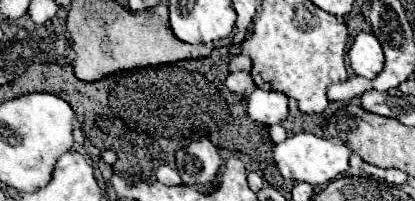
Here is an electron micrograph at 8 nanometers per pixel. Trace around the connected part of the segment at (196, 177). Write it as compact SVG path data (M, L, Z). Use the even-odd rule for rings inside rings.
M204 135L188 147L176 151L176 169L184 185L200 185L214 181L220 169L220 155L212 141Z

